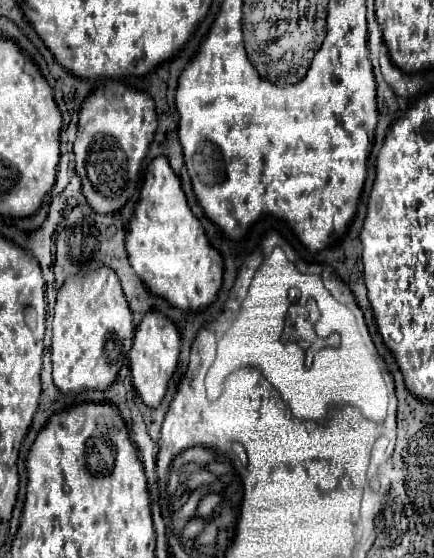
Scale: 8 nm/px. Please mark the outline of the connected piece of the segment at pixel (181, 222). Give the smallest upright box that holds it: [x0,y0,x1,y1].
[126,156,222,312]

